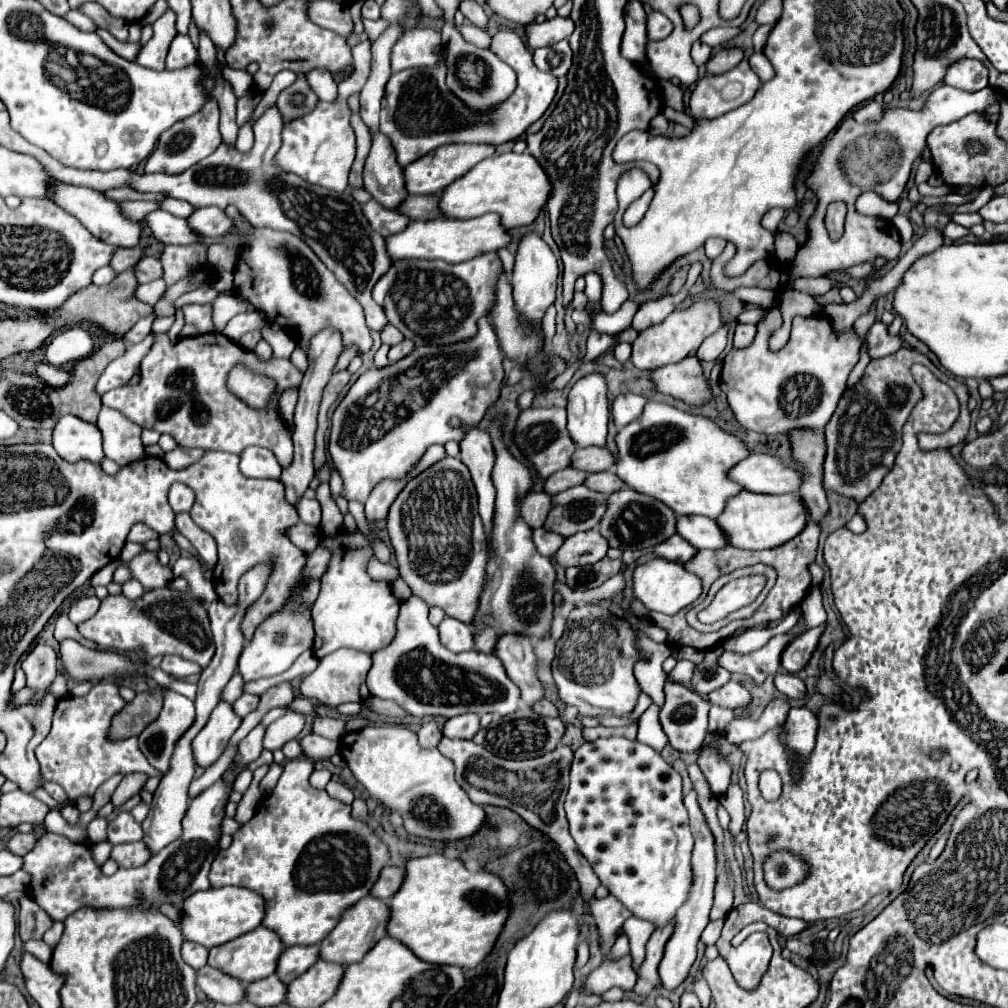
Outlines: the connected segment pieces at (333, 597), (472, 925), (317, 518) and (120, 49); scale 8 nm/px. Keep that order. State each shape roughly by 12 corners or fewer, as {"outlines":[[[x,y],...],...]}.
{"outlines":[[[361,532],[333,554],[313,606],[317,658],[391,644],[399,600],[367,576]],[[409,860],[387,932],[475,968],[511,906],[493,872]],[[301,498],[295,510],[305,524],[321,522],[321,504]],[[97,29],[104,42],[121,58],[135,60],[141,42],[119,42],[108,31]]]}

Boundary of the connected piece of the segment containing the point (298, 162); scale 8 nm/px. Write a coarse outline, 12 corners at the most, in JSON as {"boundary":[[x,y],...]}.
{"boundary":[[371,42],[353,46],[355,72],[335,104],[285,124],[275,156],[285,172],[347,188],[355,134],[347,98],[371,70]]}

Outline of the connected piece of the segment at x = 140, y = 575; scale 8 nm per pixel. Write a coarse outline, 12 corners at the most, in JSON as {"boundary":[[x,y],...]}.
{"boundary":[[157,552],[127,562],[133,578],[147,590],[173,580],[171,568],[157,562]]}

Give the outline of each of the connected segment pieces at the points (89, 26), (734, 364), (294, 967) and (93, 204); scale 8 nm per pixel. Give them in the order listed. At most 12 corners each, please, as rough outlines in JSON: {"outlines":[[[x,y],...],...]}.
{"outlines":[[[78,10],[64,19],[83,31],[95,31],[94,22]],[[779,304],[727,352],[719,386],[761,434],[823,430],[859,360],[855,328]],[[289,946],[277,976],[289,984],[319,960],[319,946]],[[59,184],[55,204],[99,240],[137,246],[143,222],[87,186]]]}

